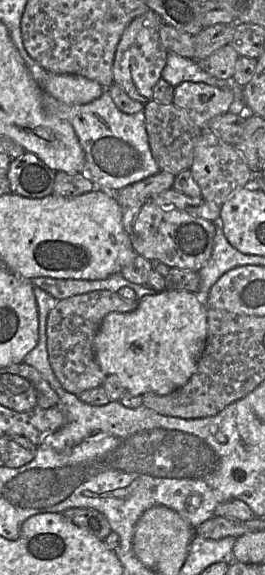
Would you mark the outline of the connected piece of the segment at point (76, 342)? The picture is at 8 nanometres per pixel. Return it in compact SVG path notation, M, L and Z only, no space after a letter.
M95 290L60 299L50 310L47 317L47 351L50 365L62 387L70 393L79 395L82 392L101 386L106 374L101 370L93 349L93 340L103 318L112 312L130 312L137 306L136 301L121 298L117 292Z

